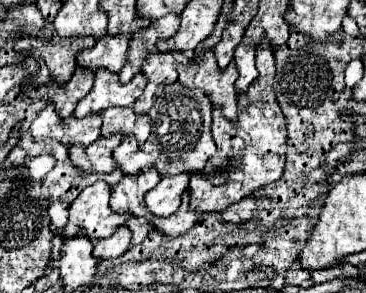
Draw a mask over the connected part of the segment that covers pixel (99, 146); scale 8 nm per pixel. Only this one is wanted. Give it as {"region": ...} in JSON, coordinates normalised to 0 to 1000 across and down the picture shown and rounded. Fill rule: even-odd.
{"region":[[[309,457],[298,471],[270,471],[265,485],[243,498],[205,491],[189,505],[189,539],[205,560],[205,573],[232,580],[232,587],[287,587],[298,594],[314,580],[314,546],[309,546],[309,512],[331,491],[331,464]]]}

